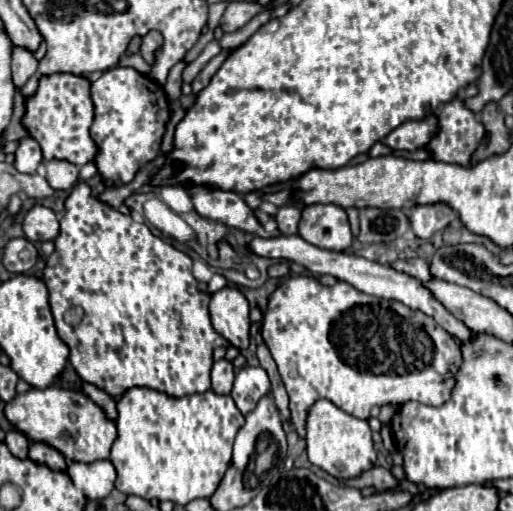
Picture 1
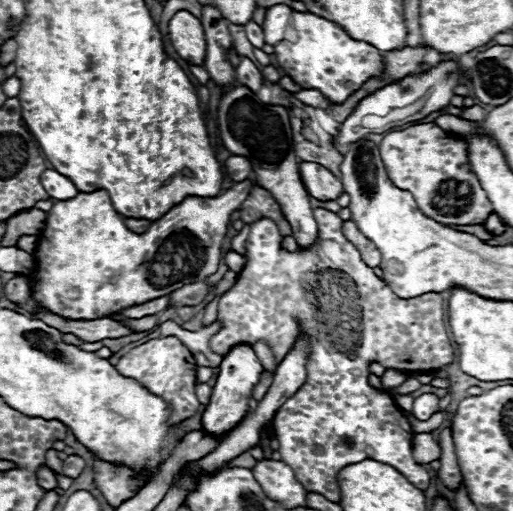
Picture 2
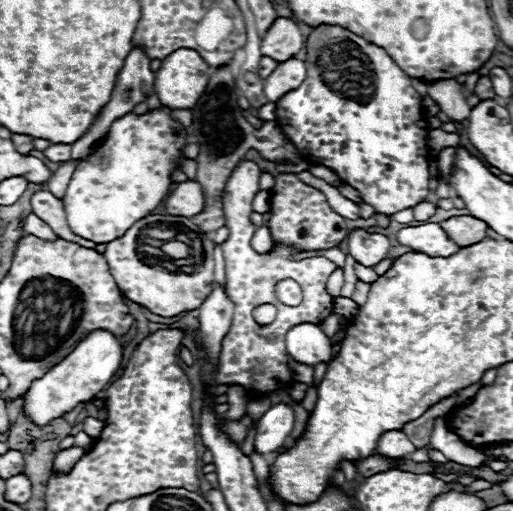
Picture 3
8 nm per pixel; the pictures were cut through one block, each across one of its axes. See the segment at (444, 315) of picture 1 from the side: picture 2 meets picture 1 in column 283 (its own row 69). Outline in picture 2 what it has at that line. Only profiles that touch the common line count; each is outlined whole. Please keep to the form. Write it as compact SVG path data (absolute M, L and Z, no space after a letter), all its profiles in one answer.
M242 58L242 62L236 66L236 80L248 86L252 92L258 92L262 88L262 74L256 64L248 58Z

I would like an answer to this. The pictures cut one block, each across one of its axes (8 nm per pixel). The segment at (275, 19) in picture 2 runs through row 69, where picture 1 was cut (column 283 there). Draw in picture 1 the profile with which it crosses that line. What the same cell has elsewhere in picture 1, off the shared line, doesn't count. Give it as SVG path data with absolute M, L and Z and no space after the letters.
M290 276L268 296L260 332L290 396L292 426L300 436L304 436L306 412L318 398L334 402L360 420L370 416L372 406L382 404L398 406L416 400L428 406L440 406L448 400L452 376L460 366L458 342L424 312L412 310L398 300L364 294L344 282L322 286L310 276Z

